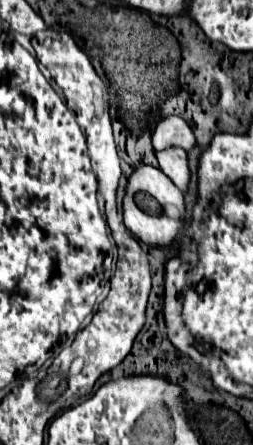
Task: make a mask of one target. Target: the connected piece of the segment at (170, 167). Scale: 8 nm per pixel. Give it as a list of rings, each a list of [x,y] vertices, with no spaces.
[[[163,150],[163,152],[155,152],[161,170],[175,182],[175,186],[181,192],[189,190],[189,180],[191,180],[191,170],[189,170],[189,158],[185,150]]]

